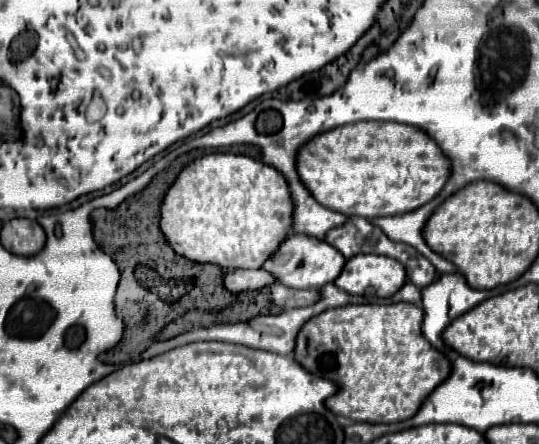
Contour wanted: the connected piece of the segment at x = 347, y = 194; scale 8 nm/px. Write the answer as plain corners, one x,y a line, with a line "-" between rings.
385,121
341,125
311,137
295,155
295,169
311,197
327,209
365,219
399,215
429,203
449,177
449,159
421,129

